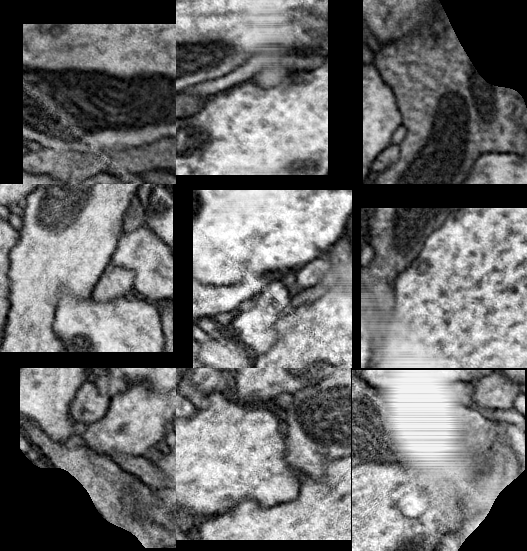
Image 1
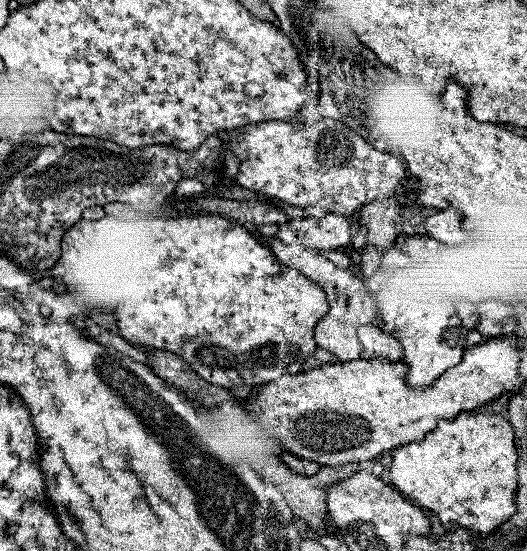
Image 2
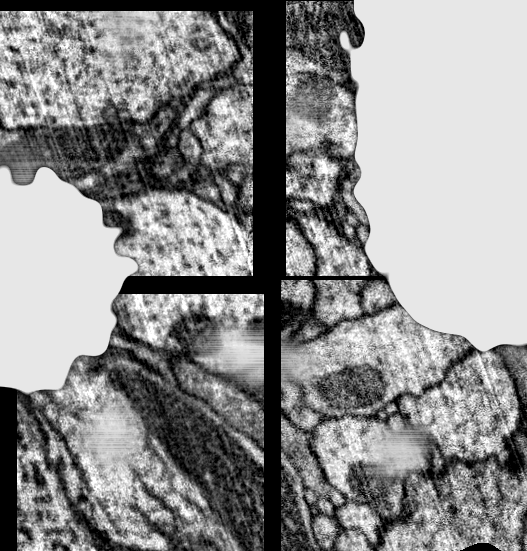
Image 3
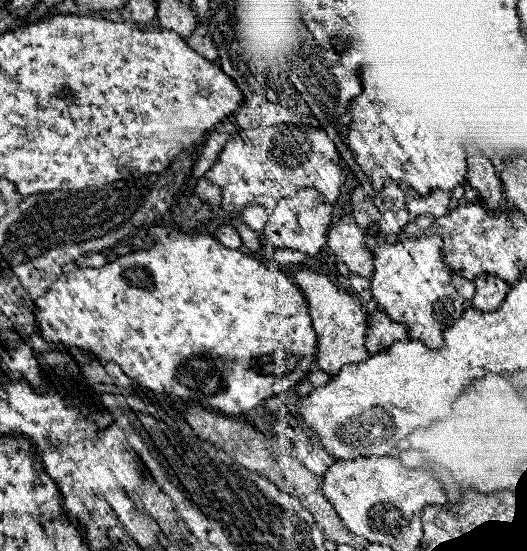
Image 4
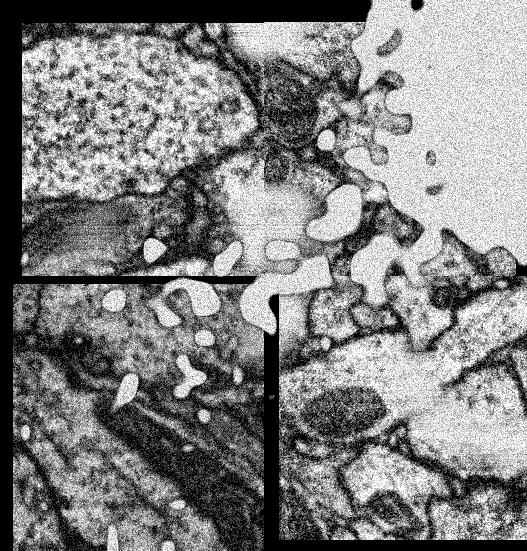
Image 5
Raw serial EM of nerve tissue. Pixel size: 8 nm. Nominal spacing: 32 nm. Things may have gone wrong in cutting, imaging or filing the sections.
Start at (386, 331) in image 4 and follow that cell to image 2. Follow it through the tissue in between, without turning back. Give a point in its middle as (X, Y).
(376, 345)

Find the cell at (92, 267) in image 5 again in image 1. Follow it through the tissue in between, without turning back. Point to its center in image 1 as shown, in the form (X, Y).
(388, 155)

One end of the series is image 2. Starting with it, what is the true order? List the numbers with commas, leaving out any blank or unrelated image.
2, 5, 1, 3, 4

